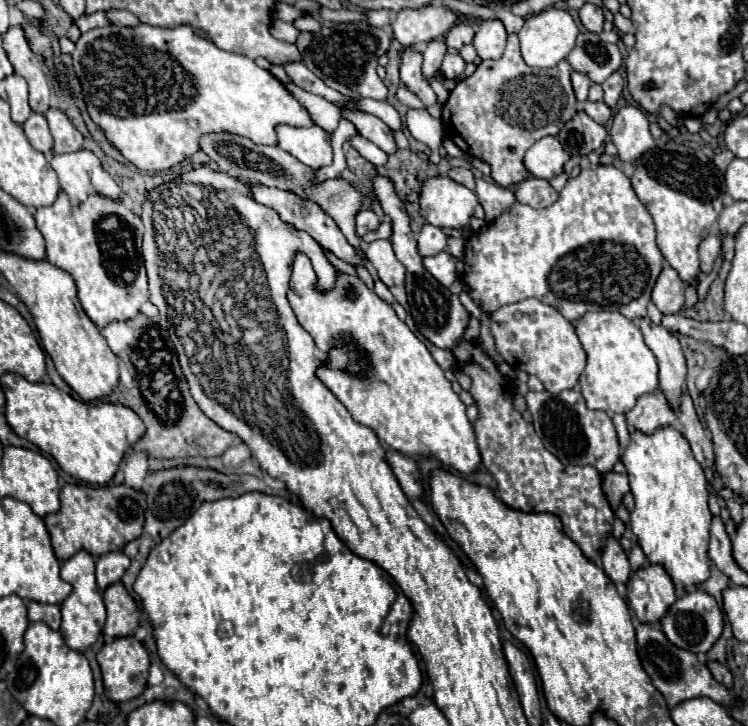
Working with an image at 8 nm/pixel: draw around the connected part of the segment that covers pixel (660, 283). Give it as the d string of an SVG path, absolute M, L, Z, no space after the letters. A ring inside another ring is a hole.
M664 263L664 269L656 279L652 301L662 313L678 313L684 307L684 281L680 281L680 275L668 263Z

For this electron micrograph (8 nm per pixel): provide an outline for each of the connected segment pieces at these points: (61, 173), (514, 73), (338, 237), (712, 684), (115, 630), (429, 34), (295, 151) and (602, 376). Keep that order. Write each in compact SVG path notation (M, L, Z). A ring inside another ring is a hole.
M88 149L54 155L50 165L56 171L60 187L66 191L74 207L92 193L102 193L112 199L124 199L120 187L102 169L100 159Z
M508 35L504 55L500 59L482 61L476 71L460 79L450 91L442 109L444 135L452 139L464 153L486 161L492 167L492 179L502 187L516 187L528 179L524 153L542 137L556 135L576 113L576 95L570 83L572 67L560 61L552 69L528 67L520 57L518 37Z
M250 183L250 193L252 193L252 199L260 205L268 205L272 209L276 209L276 213L280 215L282 221L294 225L296 229L300 231L306 231L312 239L316 239L324 249L330 249L336 257L344 259L346 263L350 265L362 265L362 257L358 255L358 251L346 241L346 237L340 233L336 221L332 217L328 217L320 205L316 205L312 199L302 199L302 197L296 197L296 193L288 193L286 189L276 189L276 187L268 187L268 185L260 185L260 183Z
M640 623L636 627L636 647L638 647L638 657L640 657L644 671L652 679L654 687L664 695L670 709L676 707L678 703L682 703L686 699L694 699L694 697L710 697L716 703L724 703L726 699L732 697L724 685L714 681L708 667L704 663L700 663L694 653L672 645L660 627L656 627L652 623Z
M120 581L104 589L104 603L108 611L108 619L104 623L104 635L108 639L134 635L140 625L140 607Z
M424 5L420 9L402 9L396 15L392 29L394 37L402 45L418 45L444 37L456 21L458 15L448 11L446 7Z
M276 125L278 147L302 161L304 165L318 169L332 163L330 133L318 125L308 129L296 129L290 125Z
M586 313L574 323L576 335L586 351L586 367L580 375L580 391L588 409L600 409L606 413L630 411L640 395L652 393L658 387L656 357L644 343L640 327L626 319L622 313Z

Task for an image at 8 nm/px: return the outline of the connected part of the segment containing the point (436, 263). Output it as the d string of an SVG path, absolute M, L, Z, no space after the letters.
M442 251L438 255L424 257L424 267L432 273L436 281L440 281L444 287L450 287L456 279L456 257Z

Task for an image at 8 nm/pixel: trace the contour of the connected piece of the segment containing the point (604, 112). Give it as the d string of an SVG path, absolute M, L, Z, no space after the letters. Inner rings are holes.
M586 101L582 109L584 109L596 123L606 123L606 121L612 117L612 109L610 109L604 101L598 101L598 103Z

